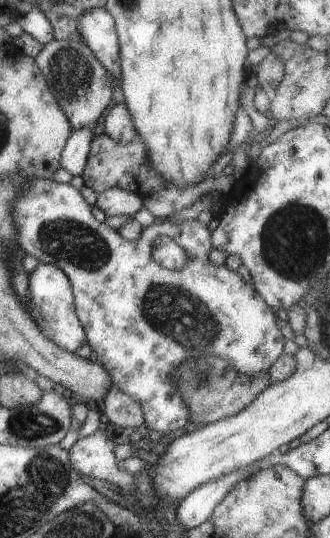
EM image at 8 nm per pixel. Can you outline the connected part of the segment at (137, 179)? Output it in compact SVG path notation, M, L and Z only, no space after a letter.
M105 132L94 135L87 153L84 171L81 171L80 176L84 186L91 189L96 196L105 189L117 187L143 198L157 187L169 186L169 183L151 167L147 159L147 149L137 135L133 141L126 144L113 141Z

